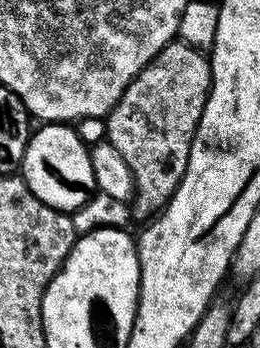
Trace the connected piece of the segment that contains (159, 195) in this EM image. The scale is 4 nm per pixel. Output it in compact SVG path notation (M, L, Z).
M173 40L160 49L160 51L152 57L142 68L142 72L138 72L138 76L135 80L129 84L122 92L122 96L118 100L116 107L108 113L106 119L106 130L108 126L108 134L106 134L106 141L108 141L114 148L118 148L118 156L122 156L122 160L126 160L126 164L130 168L132 173L132 184L134 187L134 201L131 203L130 210L133 215L136 214L143 220L151 219L153 216L160 213L168 202L174 196L174 192L178 188L178 184L182 180L182 176L186 172L188 167L188 161L190 160L190 148L192 147L192 141L196 135L196 129L200 123L200 117L202 112L206 108L206 100L208 99L208 93L212 87L212 63L201 51L195 50L192 46L188 46L185 42L179 40Z

